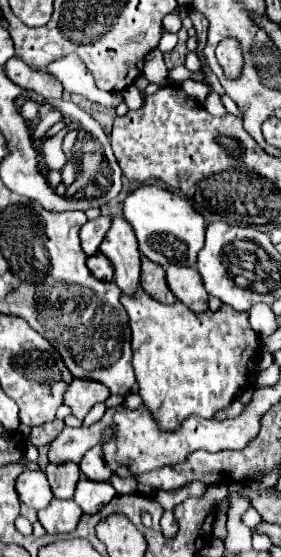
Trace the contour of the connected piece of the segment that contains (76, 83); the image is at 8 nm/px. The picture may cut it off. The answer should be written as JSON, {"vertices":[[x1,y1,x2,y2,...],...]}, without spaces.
{"vertices":[[70,53,52,61,46,69,60,79,60,83,68,93,74,93,74,89,80,87,86,99,100,103,104,107,116,107,122,101,122,93,108,93,96,87,92,73,86,69,84,61,76,53]]}

